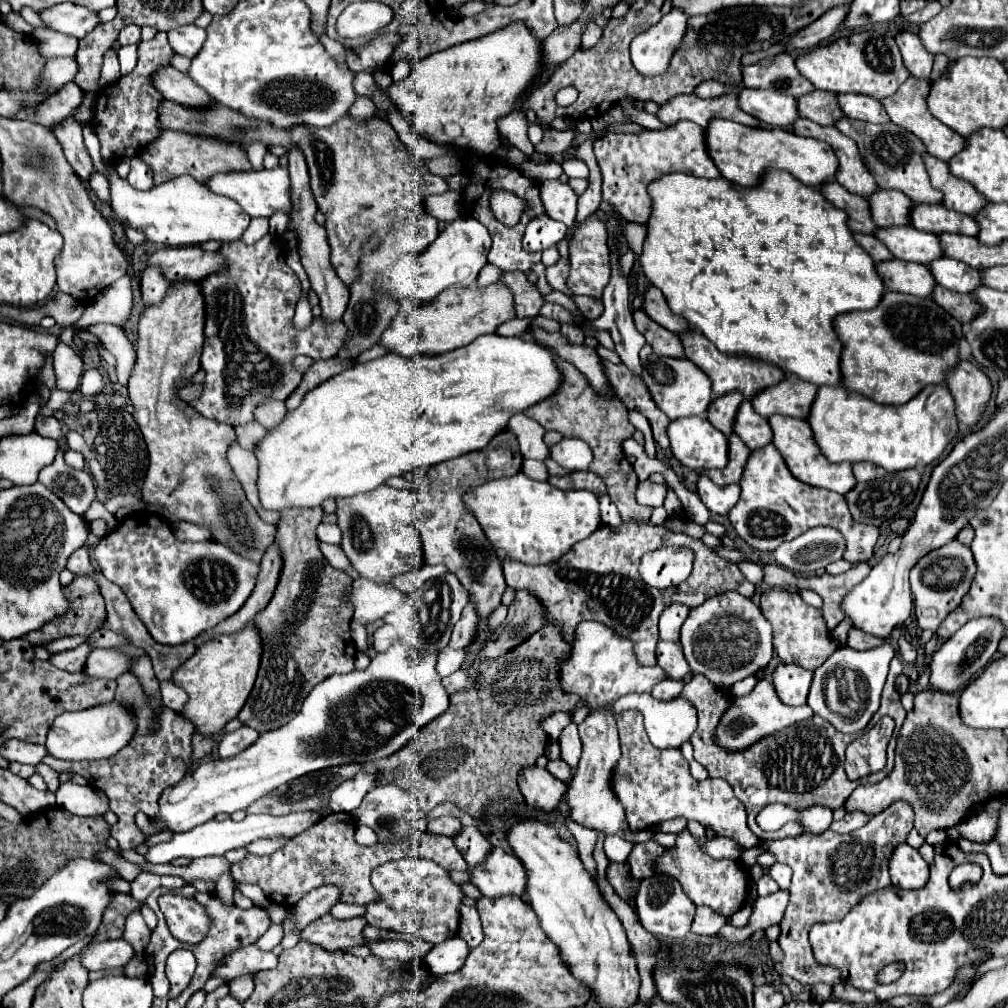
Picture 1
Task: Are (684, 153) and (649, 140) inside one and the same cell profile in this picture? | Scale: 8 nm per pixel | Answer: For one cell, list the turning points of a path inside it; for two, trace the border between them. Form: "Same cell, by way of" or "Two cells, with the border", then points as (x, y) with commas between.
Same cell, by way of (667, 151)

